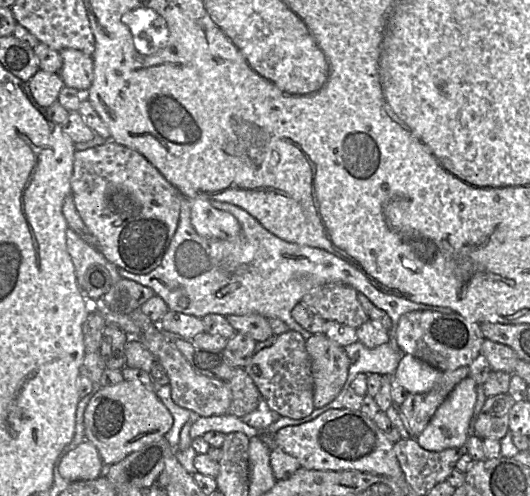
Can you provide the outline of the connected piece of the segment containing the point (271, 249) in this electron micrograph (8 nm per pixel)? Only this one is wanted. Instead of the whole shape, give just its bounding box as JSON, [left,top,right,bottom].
[118,197,456,345]

